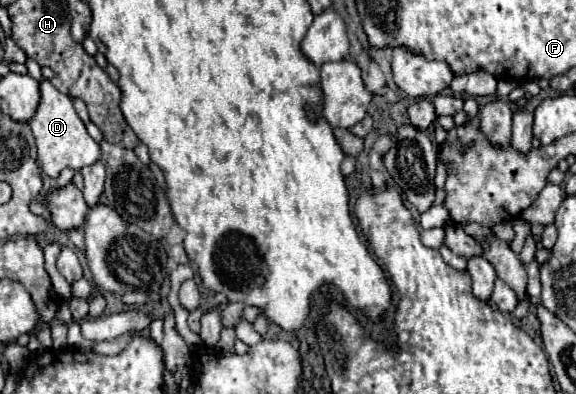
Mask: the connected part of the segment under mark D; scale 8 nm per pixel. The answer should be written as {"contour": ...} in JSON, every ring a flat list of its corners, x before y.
{"contour":[[40,79,40,103,28,125,36,139,38,163,48,177,58,177,66,167,80,171,82,167,92,165,100,159,100,147,88,135,82,119,76,115,72,99,68,95,62,95,48,79]]}

